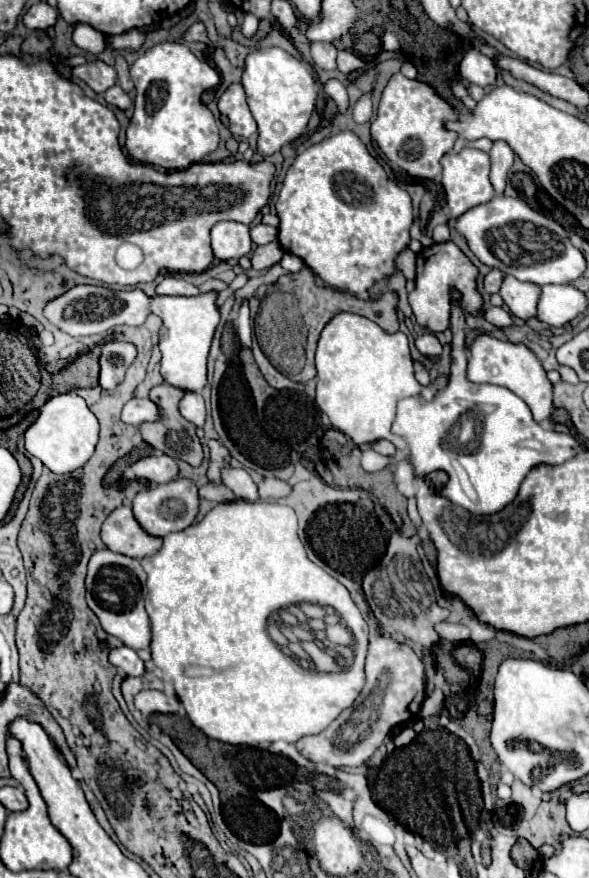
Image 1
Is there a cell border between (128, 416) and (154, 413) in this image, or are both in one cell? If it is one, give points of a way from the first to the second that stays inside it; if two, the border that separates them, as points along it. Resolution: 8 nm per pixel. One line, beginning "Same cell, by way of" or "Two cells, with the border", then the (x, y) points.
Same cell, by way of (141, 412)

